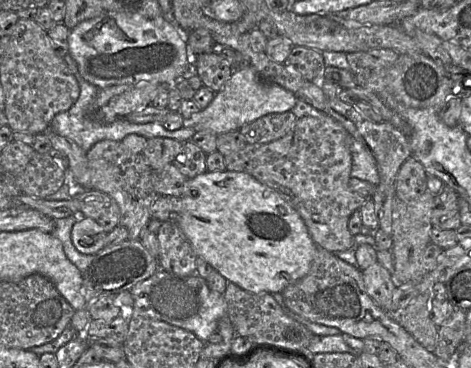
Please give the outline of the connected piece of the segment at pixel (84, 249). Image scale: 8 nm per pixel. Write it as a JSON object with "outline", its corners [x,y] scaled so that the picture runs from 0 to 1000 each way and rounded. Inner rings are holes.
{"outline":[[[178,584],[168,587],[151,628],[151,647],[159,674],[174,690],[204,693],[223,668],[227,633],[197,595]]]}

